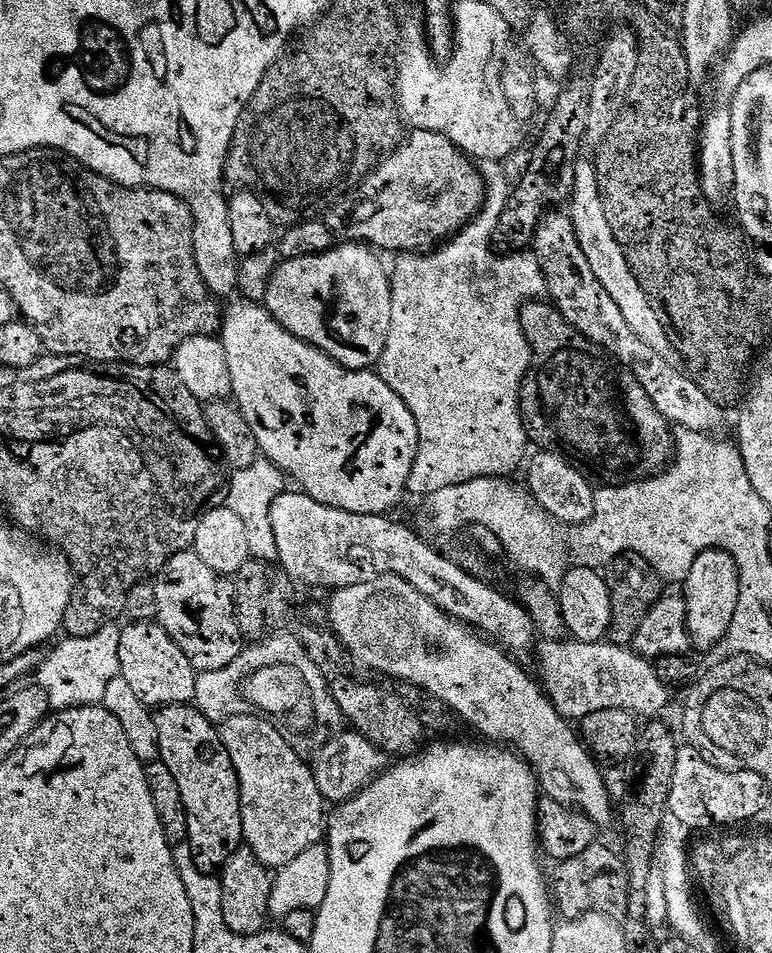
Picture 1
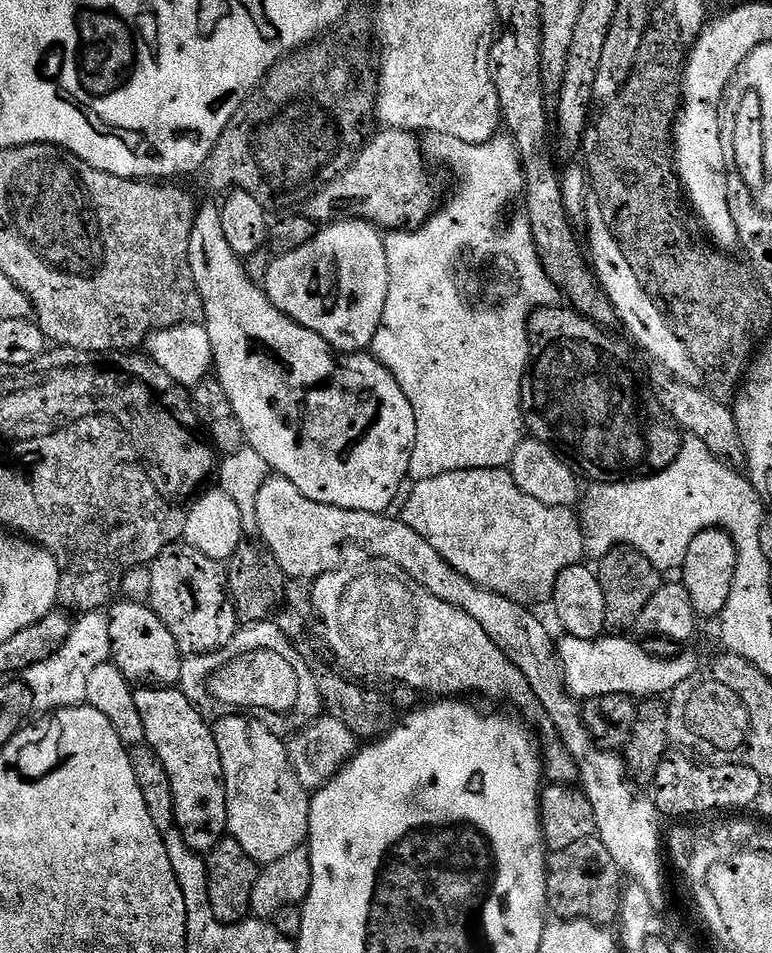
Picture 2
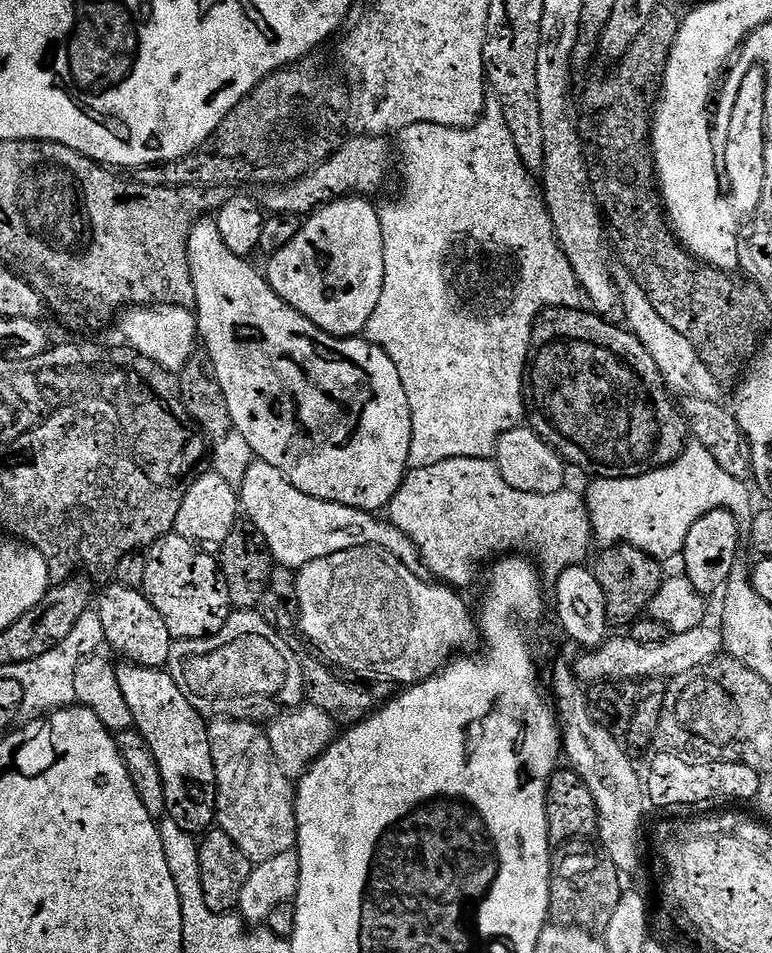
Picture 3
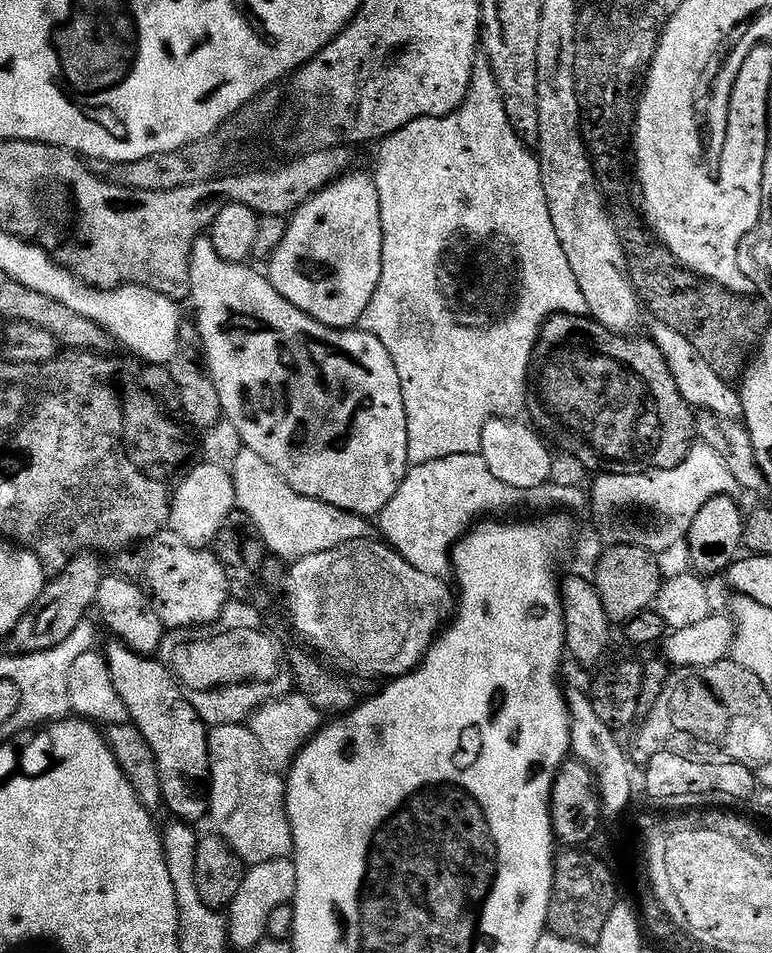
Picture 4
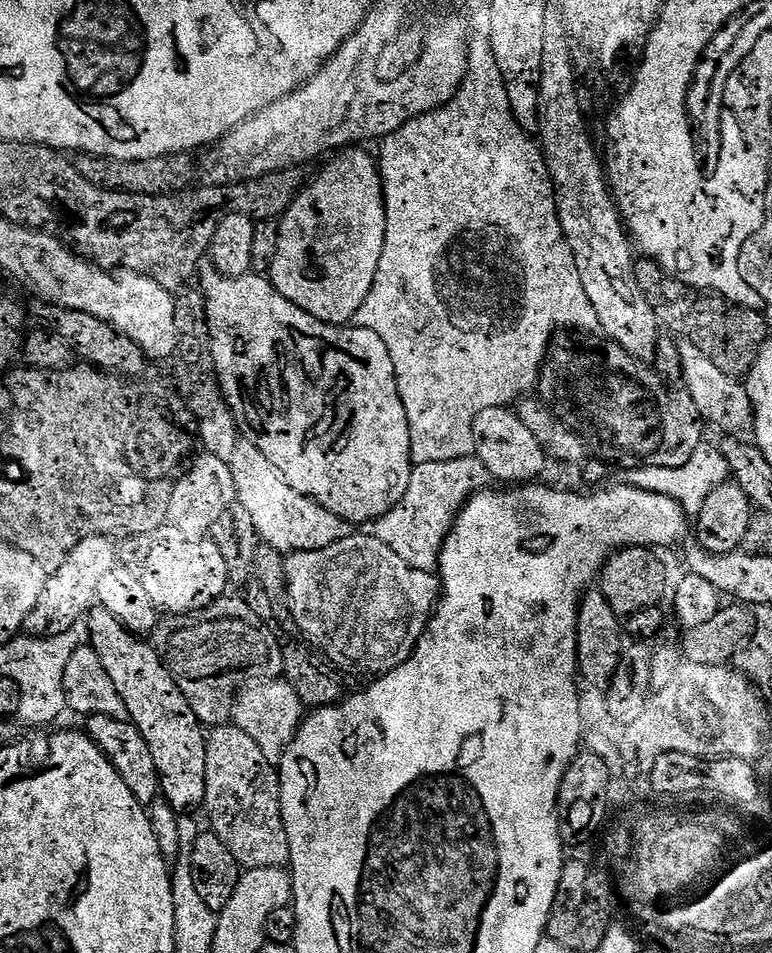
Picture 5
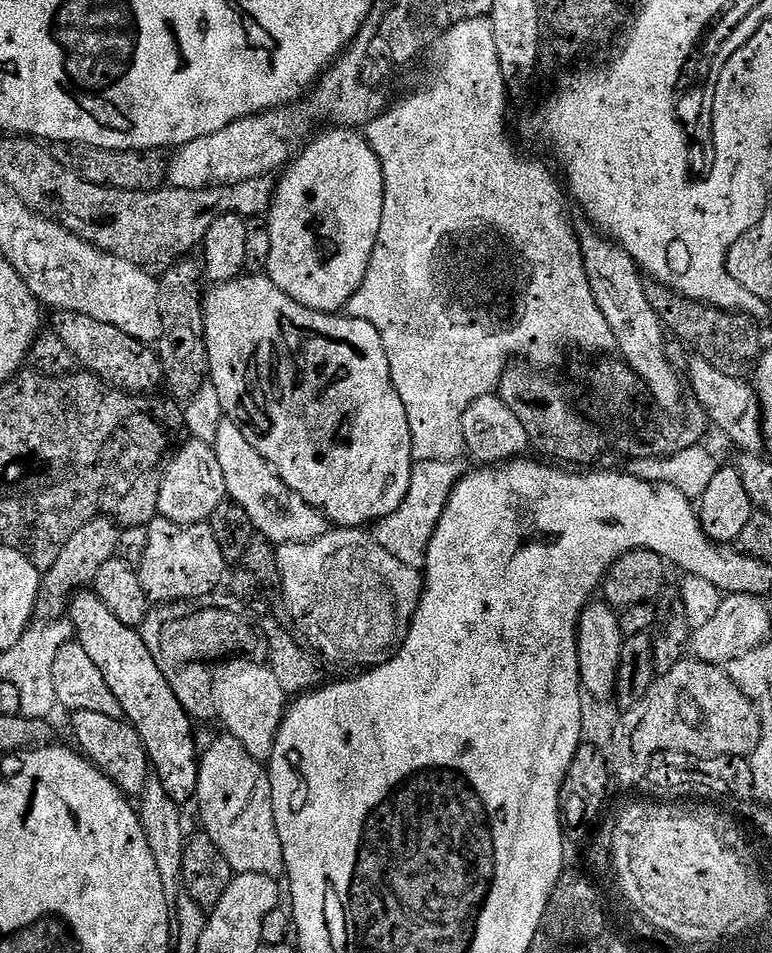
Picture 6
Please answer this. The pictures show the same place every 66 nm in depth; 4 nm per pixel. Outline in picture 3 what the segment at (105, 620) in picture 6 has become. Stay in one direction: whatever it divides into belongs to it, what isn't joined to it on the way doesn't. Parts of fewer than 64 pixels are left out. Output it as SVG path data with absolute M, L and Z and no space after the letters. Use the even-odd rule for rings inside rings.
M124 662L117 667L117 676L122 694L128 703L128 708L132 711L135 729L148 742L161 770L169 817L178 824L184 824L184 822L188 824L190 820L192 824L200 826L200 822L208 818L210 806L214 806L210 800L212 798L212 777L215 776L214 768L210 768L212 760L208 760L211 750L196 750L196 742L209 742L207 719L189 704L169 671L138 667Z

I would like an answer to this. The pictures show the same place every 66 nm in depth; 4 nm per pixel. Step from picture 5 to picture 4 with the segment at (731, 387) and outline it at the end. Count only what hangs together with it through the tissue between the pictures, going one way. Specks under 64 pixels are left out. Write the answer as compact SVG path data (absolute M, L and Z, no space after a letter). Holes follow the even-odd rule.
M659 322L653 323L650 339L655 344L656 349L662 354L662 358L668 363L670 374L678 386L678 394L686 398L686 402L691 404L693 409L700 412L713 412L722 418L738 420L743 417L742 404L739 391L731 384L723 381L714 371L714 366L694 350L690 338L678 334L674 326L666 326Z

